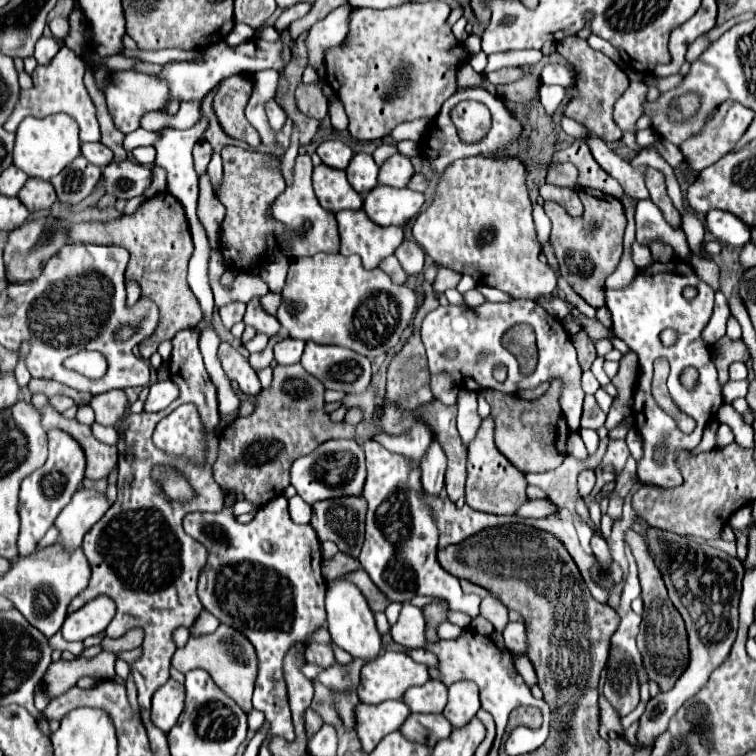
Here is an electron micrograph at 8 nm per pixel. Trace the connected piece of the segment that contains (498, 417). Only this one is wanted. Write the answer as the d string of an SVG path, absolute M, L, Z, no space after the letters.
M552 381L550 389L534 401L524 401L520 397L510 397L500 391L482 391L480 395L490 403L492 417L494 417L494 441L498 451L518 469L524 473L530 471L546 471L552 469L552 463L562 463L566 457L566 437L568 425L560 411L560 393L564 389L562 381Z

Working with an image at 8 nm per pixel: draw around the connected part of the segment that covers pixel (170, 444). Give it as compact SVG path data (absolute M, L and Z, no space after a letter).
M192 403L180 405L168 417L164 417L156 431L154 443L170 455L186 455L190 459L204 459L204 431L202 421Z

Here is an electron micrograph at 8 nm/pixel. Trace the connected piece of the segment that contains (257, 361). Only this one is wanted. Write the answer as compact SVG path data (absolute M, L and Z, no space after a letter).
M280 333L280 335L276 335L276 337L272 337L272 339L270 339L270 343L268 343L268 347L266 347L262 353L250 355L250 359L248 359L248 361L250 361L250 365L252 365L252 369L254 369L254 371L266 369L266 367L270 365L270 361L274 359L274 357L272 357L272 347L274 347L274 343L276 343L276 341L280 341L282 337L286 337L286 335L284 335L284 333Z

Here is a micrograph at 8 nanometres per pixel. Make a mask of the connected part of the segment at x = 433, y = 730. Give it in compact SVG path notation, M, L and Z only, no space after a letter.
M412 713L400 727L402 735L410 741L434 747L440 739L446 739L452 733L452 725L444 715L422 715Z

